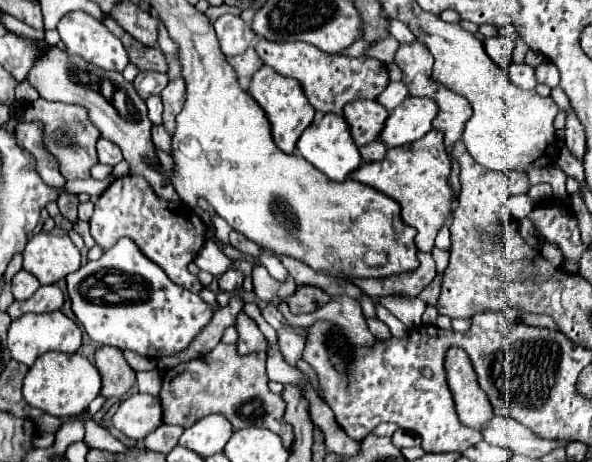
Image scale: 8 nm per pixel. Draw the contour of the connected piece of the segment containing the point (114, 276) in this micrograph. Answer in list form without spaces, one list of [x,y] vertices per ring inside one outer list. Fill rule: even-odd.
[[[120,238],[100,260],[80,266],[66,276],[72,312],[98,344],[128,348],[156,360],[184,350],[192,338],[210,322],[210,306],[196,294],[174,284],[160,266],[140,254],[130,238]]]

